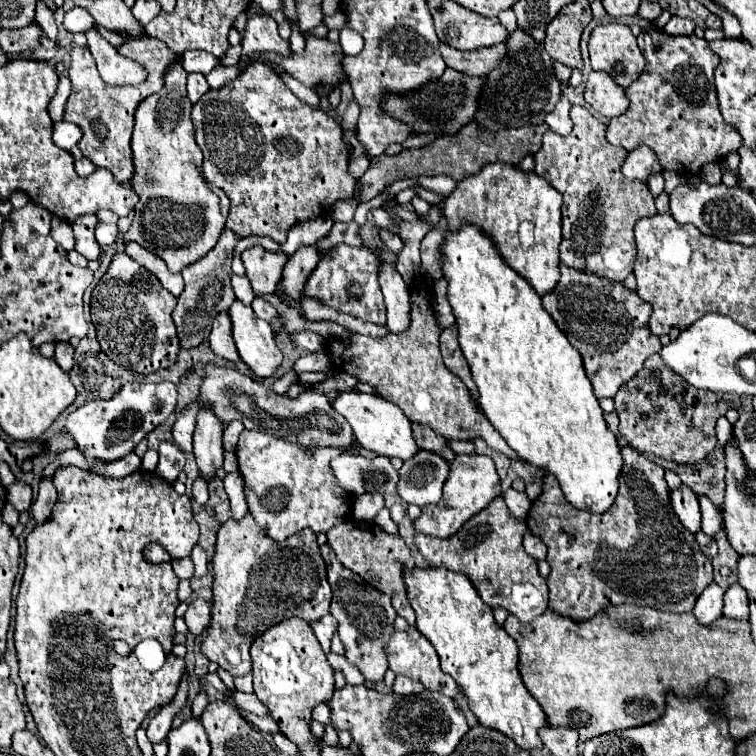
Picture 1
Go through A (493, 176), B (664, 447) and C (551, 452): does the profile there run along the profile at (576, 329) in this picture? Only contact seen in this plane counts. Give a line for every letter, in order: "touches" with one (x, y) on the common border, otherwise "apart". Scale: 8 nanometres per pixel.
A: touches (557, 282)
B: touches (635, 374)
C: touches (571, 345)

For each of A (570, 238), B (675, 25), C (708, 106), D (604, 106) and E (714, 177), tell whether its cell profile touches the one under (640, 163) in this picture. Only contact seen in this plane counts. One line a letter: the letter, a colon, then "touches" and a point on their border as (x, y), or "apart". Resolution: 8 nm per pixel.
A: touches (628, 177)
B: apart
C: touches (653, 151)
D: apart
E: apart

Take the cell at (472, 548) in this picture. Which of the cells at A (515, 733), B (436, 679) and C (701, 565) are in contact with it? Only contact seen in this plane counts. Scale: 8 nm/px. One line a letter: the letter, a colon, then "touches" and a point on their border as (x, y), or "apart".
A: touches (469, 579)
B: apart
C: touches (548, 593)

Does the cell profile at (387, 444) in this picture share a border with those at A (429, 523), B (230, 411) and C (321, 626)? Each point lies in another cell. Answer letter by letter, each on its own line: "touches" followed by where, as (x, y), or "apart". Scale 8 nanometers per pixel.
A: apart
B: touches (343, 417)
C: apart

